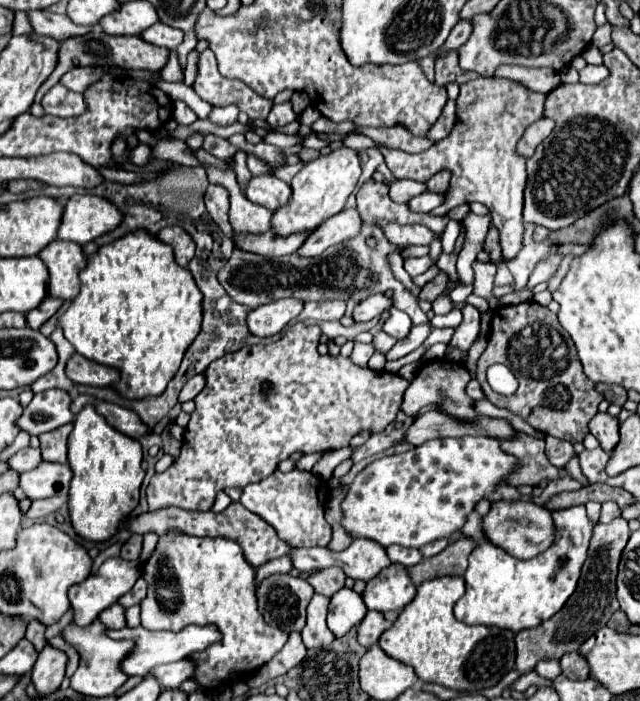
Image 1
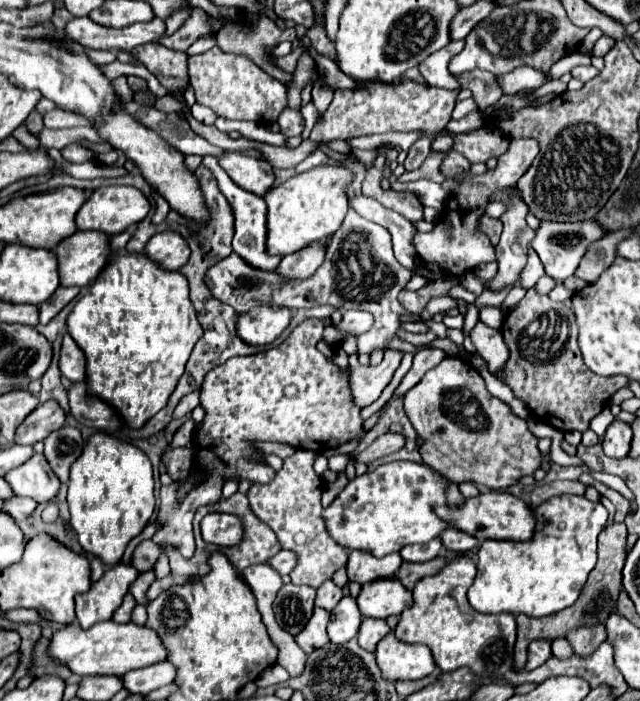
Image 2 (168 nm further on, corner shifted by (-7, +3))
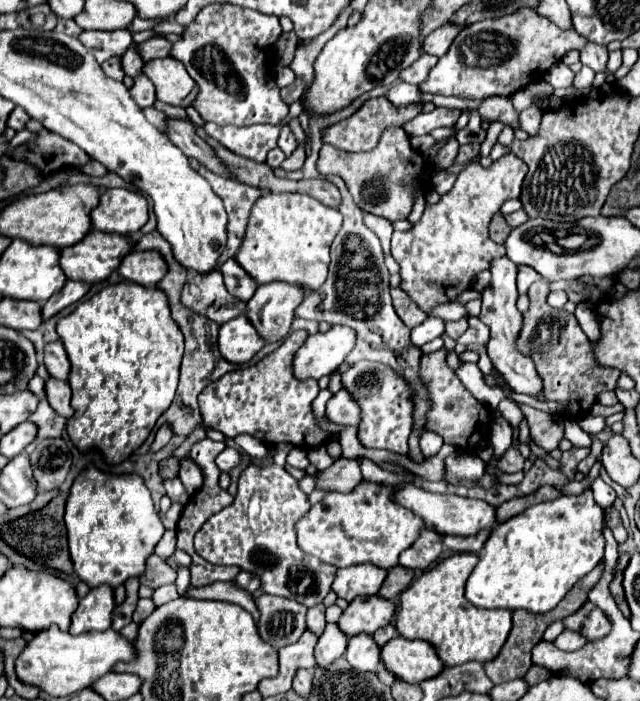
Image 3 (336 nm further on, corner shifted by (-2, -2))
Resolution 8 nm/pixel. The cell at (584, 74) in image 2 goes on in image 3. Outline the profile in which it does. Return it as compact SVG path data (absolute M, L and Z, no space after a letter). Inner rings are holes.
M559 62L559 64L555 64L553 68L549 68L543 78L545 78L553 88L571 88L575 74L571 72L569 66L565 66L563 62Z

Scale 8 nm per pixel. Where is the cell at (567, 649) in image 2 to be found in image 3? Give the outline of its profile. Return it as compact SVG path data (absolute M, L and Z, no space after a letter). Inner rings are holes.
M563 630L557 640L553 642L557 648L565 650L565 652L573 652L573 650L579 650L587 640L583 640L577 632L571 632L571 630Z

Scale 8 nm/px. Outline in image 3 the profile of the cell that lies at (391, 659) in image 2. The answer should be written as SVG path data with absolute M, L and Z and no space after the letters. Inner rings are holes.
M401 636L391 638L381 648L381 662L391 674L407 684L419 684L445 668L435 648L427 646L423 640L403 640Z

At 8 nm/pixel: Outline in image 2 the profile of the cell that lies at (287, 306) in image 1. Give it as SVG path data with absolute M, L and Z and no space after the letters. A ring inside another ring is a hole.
M254 307L252 311L238 315L236 333L248 345L272 343L290 323L290 309L280 307Z

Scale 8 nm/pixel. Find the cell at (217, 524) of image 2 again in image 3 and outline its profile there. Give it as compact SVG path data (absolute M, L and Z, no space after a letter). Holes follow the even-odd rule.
M281 444L275 454L275 462L267 468L247 466L239 478L239 490L235 502L213 514L201 530L195 534L195 550L211 564L235 564L241 570L261 576L261 588L267 594L285 596L311 608L323 602L331 590L337 568L315 556L307 556L297 546L297 522L309 512L311 504L307 494L285 470L287 446Z

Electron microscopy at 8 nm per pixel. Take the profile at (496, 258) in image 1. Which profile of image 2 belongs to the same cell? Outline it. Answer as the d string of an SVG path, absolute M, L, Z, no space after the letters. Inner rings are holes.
M482 217L480 229L488 235L492 245L496 245L498 239L500 239L500 233L502 233L502 221L500 219L492 219L492 217Z

